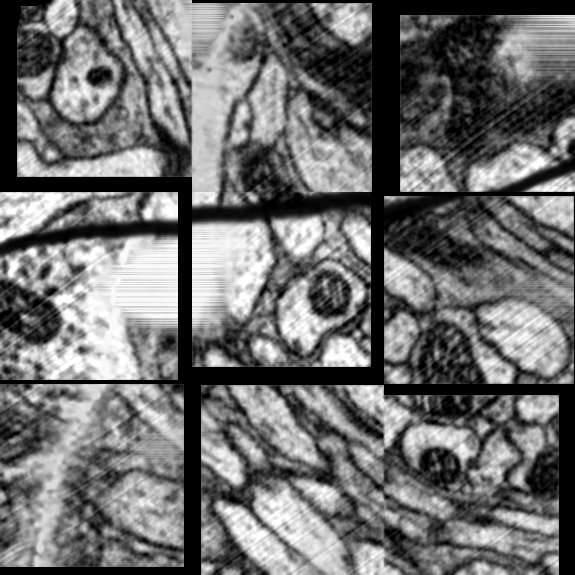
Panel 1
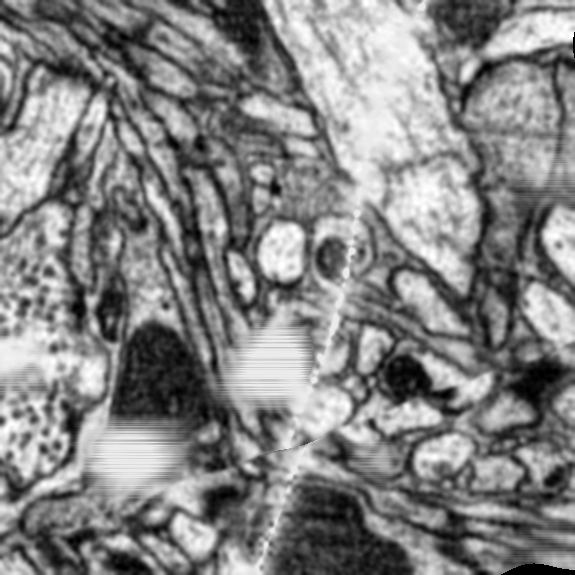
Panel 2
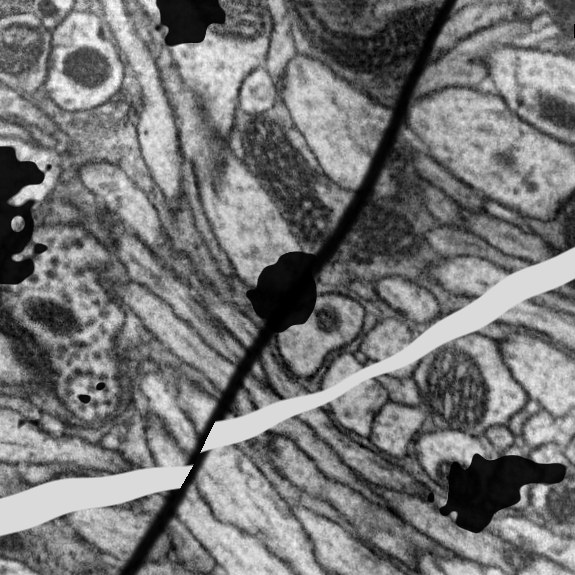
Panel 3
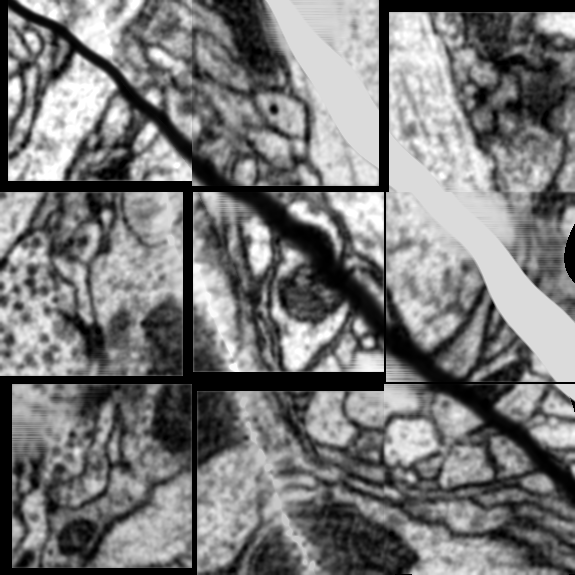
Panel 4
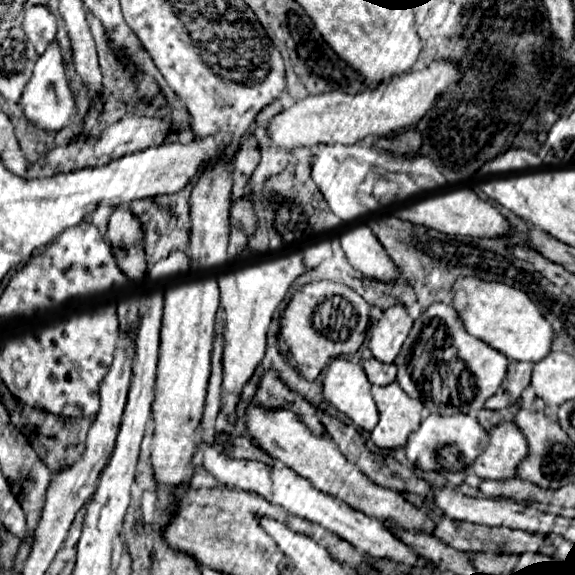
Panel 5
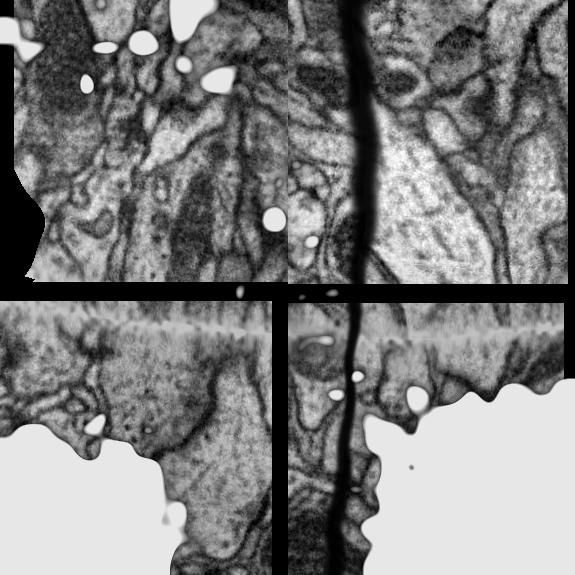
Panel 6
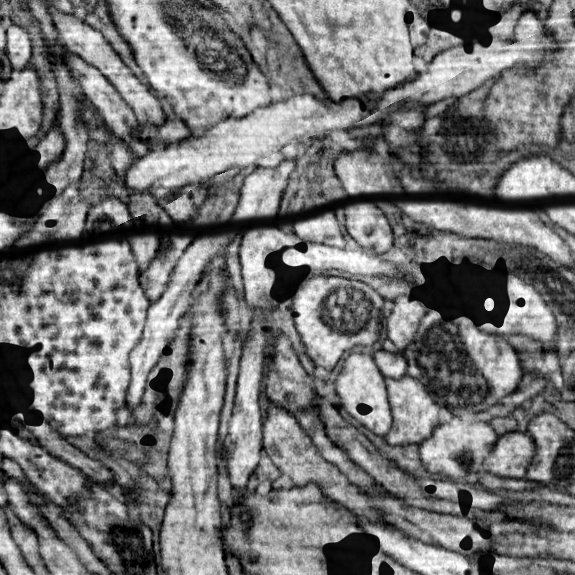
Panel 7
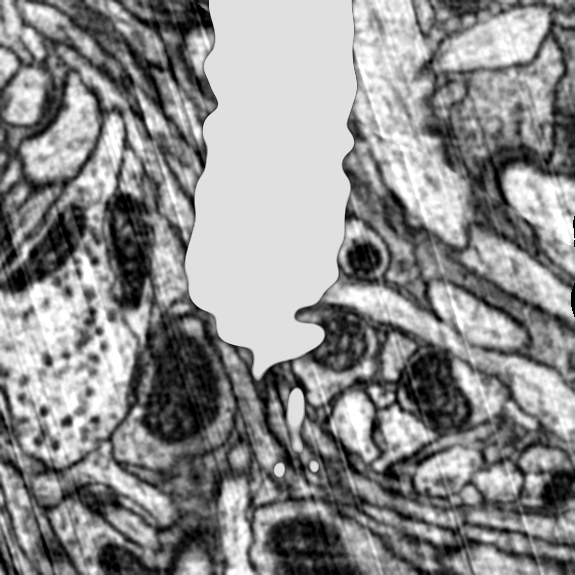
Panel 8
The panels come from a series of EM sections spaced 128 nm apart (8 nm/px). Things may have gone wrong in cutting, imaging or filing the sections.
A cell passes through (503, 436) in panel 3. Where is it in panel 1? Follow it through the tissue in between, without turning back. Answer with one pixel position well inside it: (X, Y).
(483, 427)

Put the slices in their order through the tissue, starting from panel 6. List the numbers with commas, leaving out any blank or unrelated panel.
6, 4, 2, 8, 7, 5, 1, 3

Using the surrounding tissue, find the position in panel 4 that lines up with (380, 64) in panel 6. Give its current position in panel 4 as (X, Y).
(436, 54)

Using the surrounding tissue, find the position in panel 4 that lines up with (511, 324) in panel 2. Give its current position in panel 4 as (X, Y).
(482, 336)

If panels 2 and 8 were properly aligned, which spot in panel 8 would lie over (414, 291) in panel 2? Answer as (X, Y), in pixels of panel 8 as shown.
(434, 298)

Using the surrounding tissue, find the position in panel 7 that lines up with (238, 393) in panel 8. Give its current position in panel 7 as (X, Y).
(241, 363)

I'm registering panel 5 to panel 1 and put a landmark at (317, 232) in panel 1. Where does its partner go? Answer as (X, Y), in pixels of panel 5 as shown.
(329, 259)

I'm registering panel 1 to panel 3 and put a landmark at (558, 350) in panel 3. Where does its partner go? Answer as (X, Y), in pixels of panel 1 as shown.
(557, 323)

